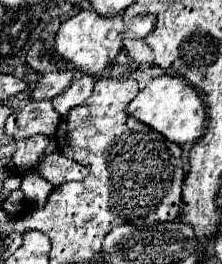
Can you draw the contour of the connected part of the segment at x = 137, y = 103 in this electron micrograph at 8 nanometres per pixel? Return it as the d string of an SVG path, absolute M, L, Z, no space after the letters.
M158 76L148 82L146 88L138 92L138 96L128 104L128 112L150 126L152 130L164 134L170 142L176 144L186 144L186 142L196 142L202 138L206 130L206 104L196 92L194 86L186 84L182 78L176 76Z

